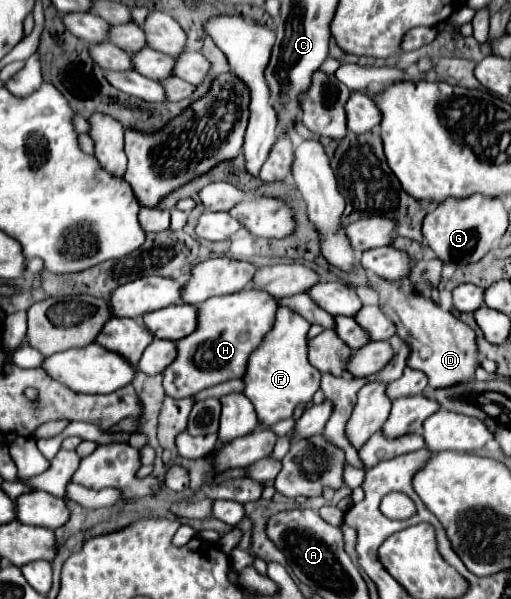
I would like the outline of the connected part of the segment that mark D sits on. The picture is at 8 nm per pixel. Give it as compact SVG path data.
M379 278L371 288L379 294L383 314L395 322L397 336L409 346L407 366L427 374L431 388L445 388L473 378L479 360L475 348L475 332L467 324L437 306L429 296L415 294L415 290L405 290L401 282Z

